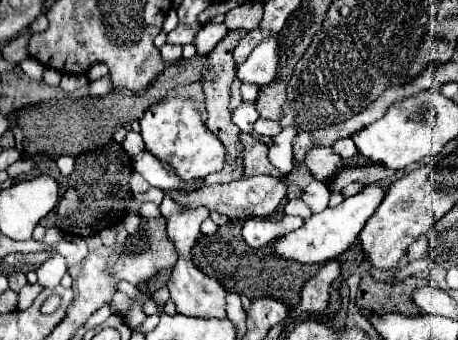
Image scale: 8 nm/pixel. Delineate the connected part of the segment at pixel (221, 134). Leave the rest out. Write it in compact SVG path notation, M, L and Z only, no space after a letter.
M230 30L228 36L214 48L212 54L208 54L206 64L204 64L204 76L202 76L202 86L204 86L204 94L206 94L206 110L208 110L208 128L212 132L218 134L218 138L224 142L226 146L226 166L222 172L210 174L204 184L224 184L224 182L232 182L238 180L242 176L242 146L240 146L240 128L230 120L230 110L228 110L228 100L230 100L230 84L236 76L236 62L234 62L234 48L240 42L240 38L246 34L246 30Z

